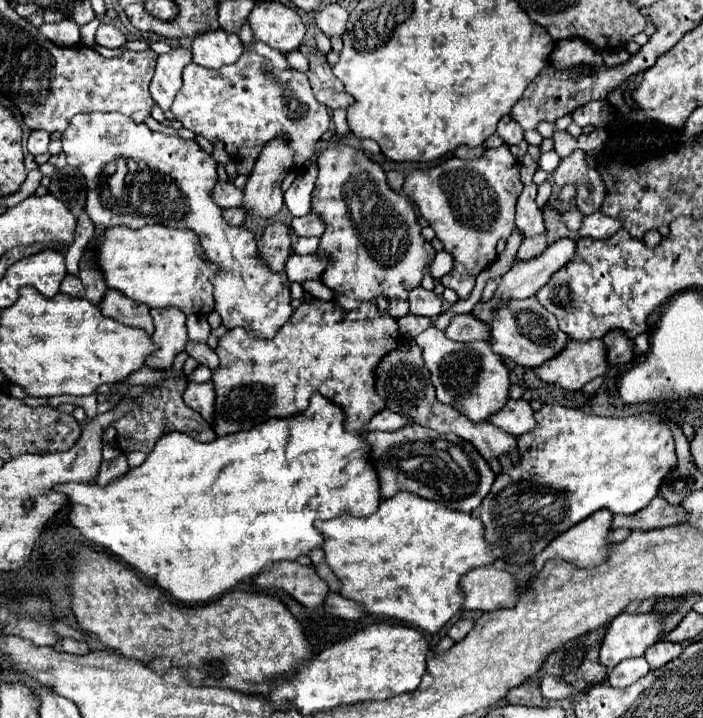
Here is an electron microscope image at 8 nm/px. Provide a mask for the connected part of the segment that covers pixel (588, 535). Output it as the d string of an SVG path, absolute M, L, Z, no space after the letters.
M598 510L596 514L588 516L584 522L578 522L576 526L572 526L570 530L566 530L564 534L560 534L548 548L544 548L536 558L534 558L534 570L532 570L532 576L538 576L538 572L544 568L544 562L546 560L552 560L552 558L560 558L560 560L566 560L574 566L580 566L580 568L586 568L586 566L596 566L602 562L604 556L608 556L608 534L612 532L612 512L610 510Z

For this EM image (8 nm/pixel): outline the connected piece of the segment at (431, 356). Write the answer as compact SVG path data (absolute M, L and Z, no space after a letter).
M436 326L426 328L414 340L422 348L422 358L432 374L430 380L440 402L454 406L472 422L488 422L510 400L508 390L512 382L508 368L502 364L502 356L492 352L490 342L454 342Z

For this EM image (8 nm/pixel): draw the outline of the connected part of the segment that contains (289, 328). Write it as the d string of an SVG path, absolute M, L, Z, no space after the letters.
M318 298L302 302L272 340L256 338L244 328L228 330L220 338L216 348L220 368L216 374L212 374L212 382L216 388L216 412L212 426L218 436L224 436L252 428L270 418L286 418L302 412L308 406L310 396L314 392L320 392L324 394L324 398L344 408L348 430L362 432L368 420L380 410L384 410L384 400L376 394L374 370L380 364L380 358L384 358L384 354L390 354L400 344L400 340L402 334L396 318L384 314L376 306L376 302L360 302L360 308L344 312L340 310L340 306L336 308L332 300L326 302Z

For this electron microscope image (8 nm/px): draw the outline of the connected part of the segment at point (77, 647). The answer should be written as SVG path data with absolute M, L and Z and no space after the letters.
M62 638L54 648L62 650L62 652L70 652L70 654L86 654L86 652L90 652L86 642L78 642L78 640L72 640L72 638Z

